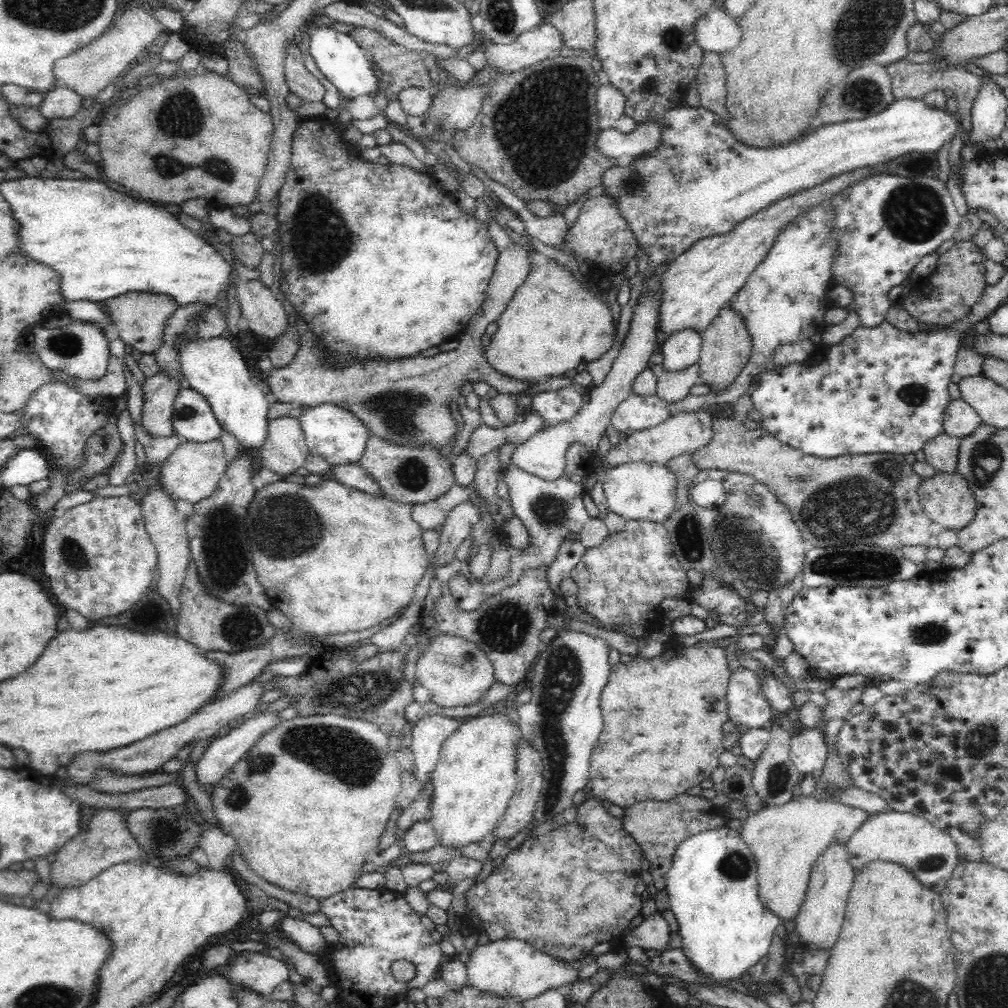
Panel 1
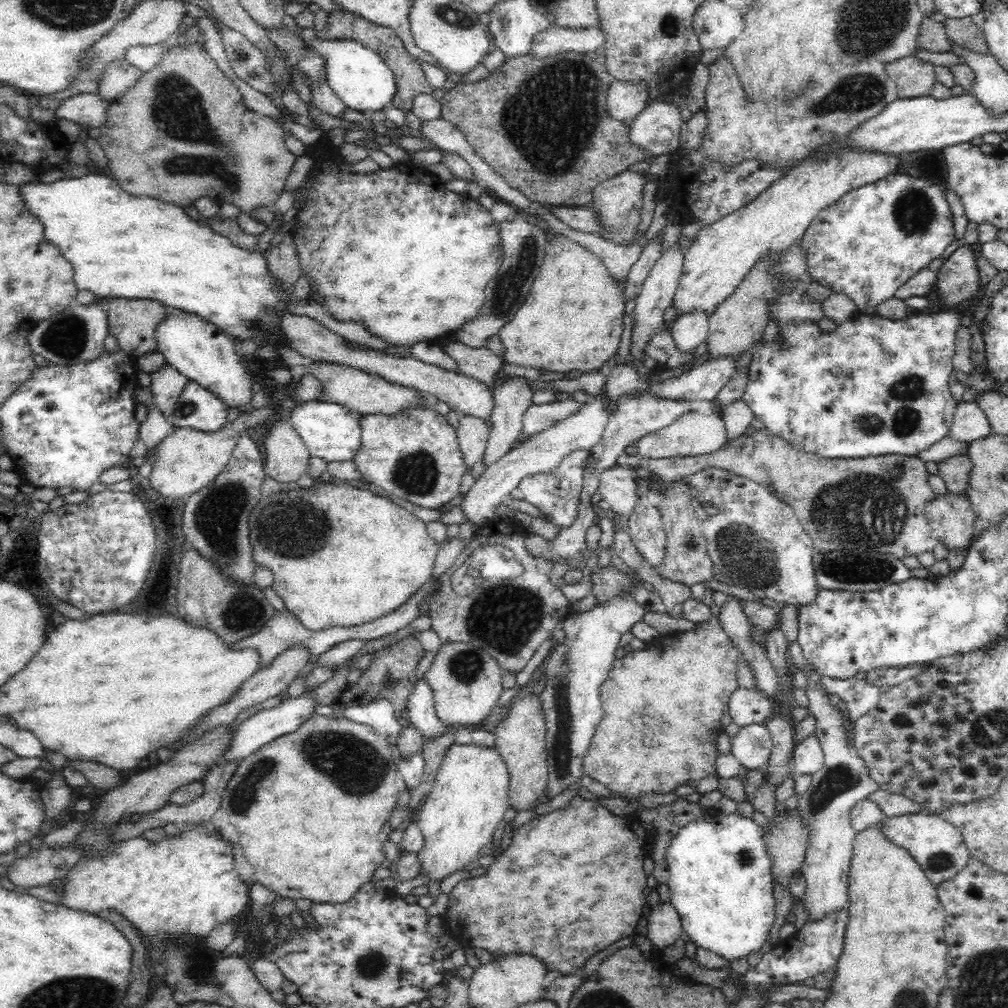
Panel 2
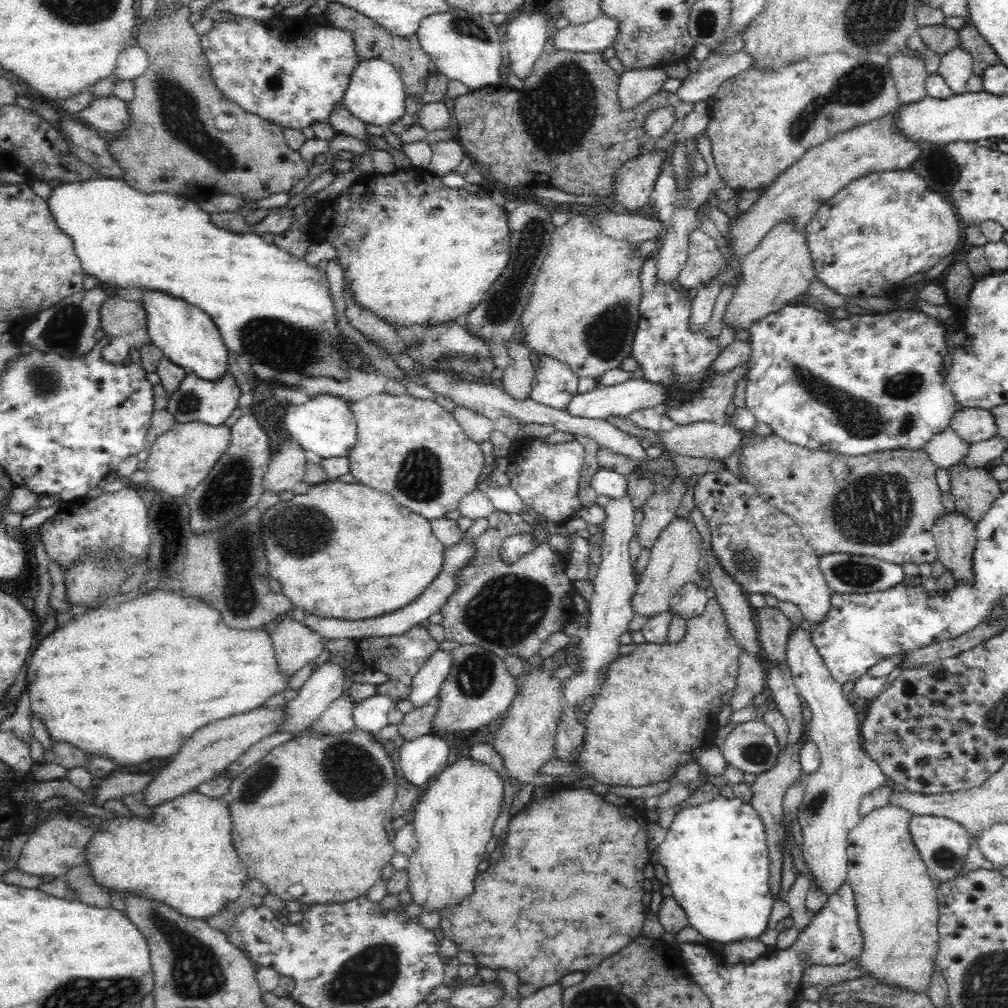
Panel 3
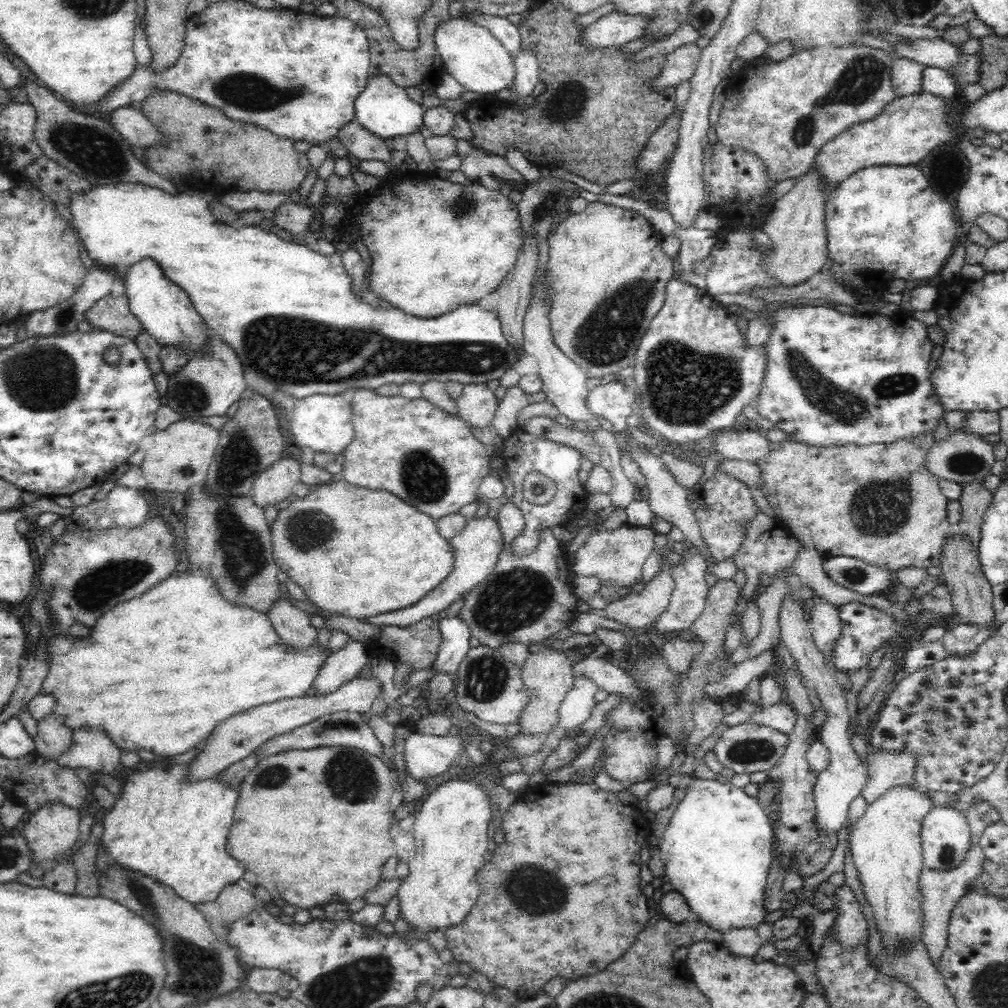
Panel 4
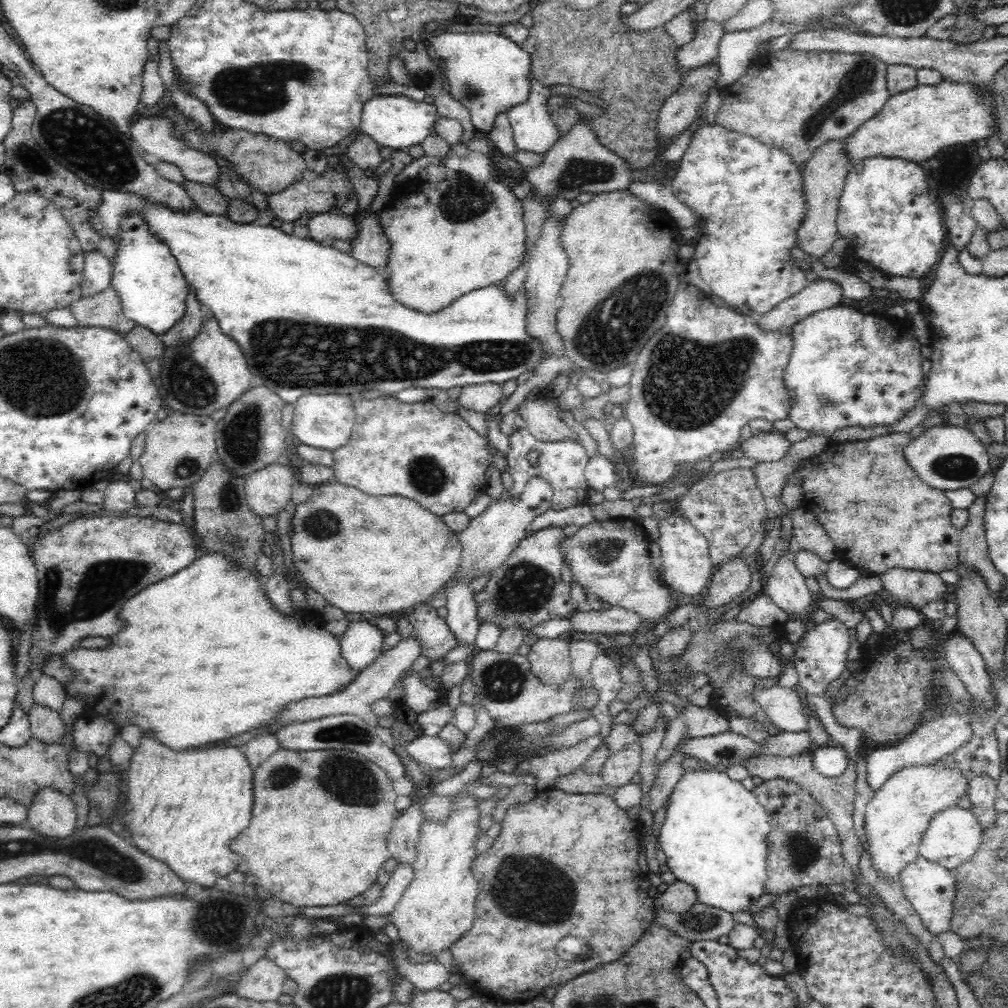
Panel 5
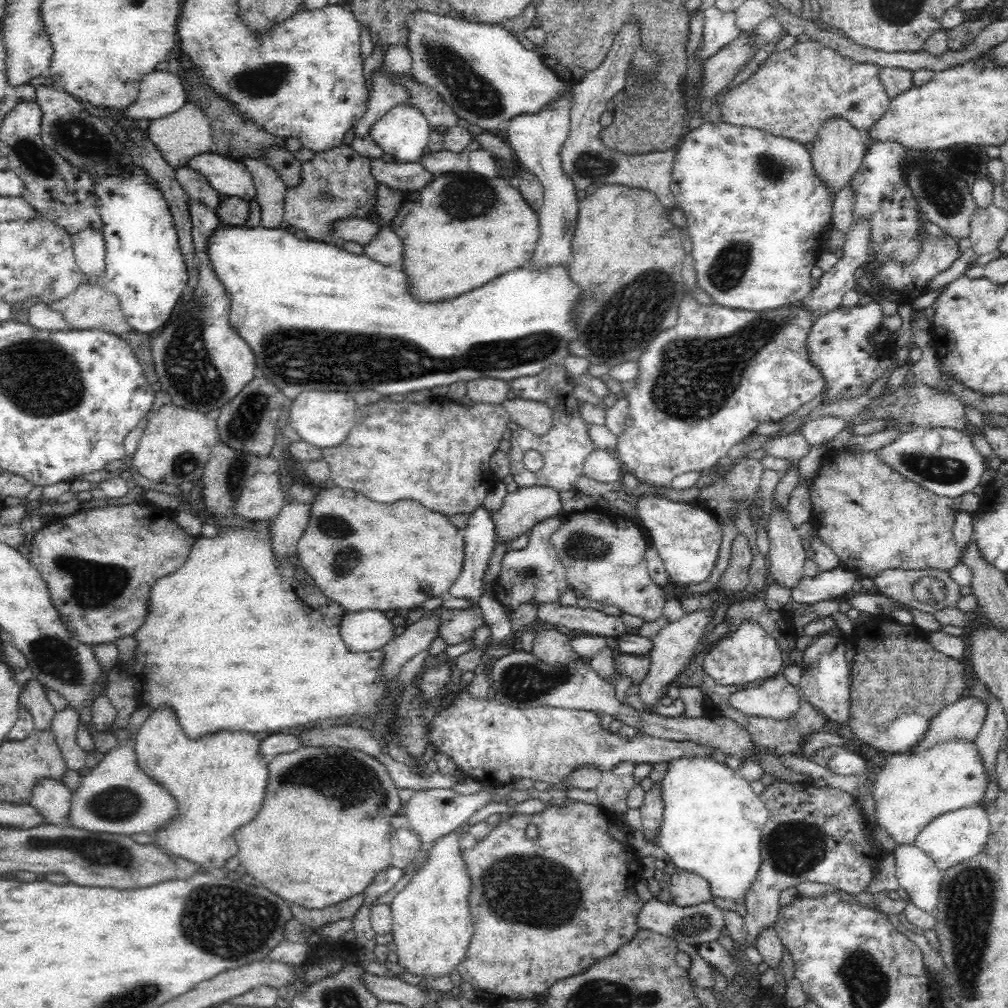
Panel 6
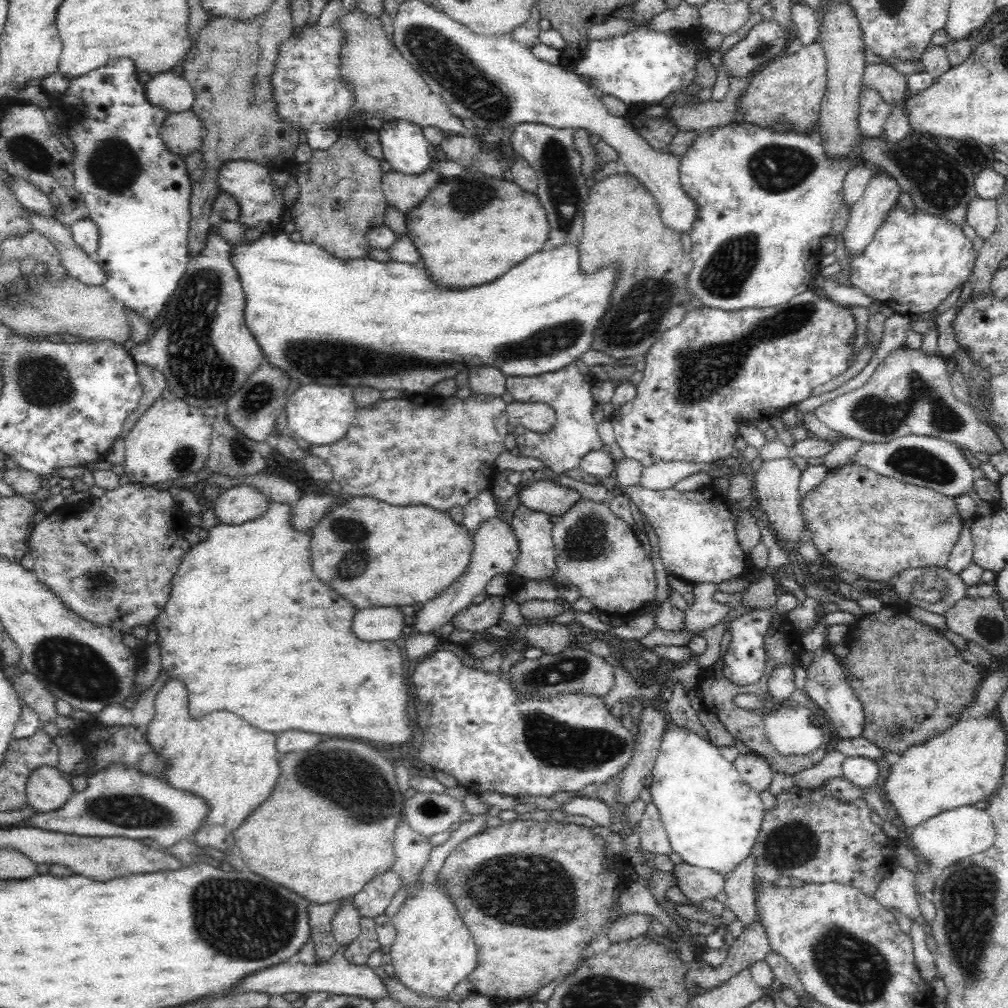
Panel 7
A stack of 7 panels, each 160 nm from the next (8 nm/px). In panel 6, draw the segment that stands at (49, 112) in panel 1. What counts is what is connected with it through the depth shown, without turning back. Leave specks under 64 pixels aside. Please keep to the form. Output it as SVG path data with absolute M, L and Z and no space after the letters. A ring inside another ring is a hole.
M204 153L192 156L184 166L206 177L221 197L237 196L247 202L256 196L248 168L239 160L228 159L218 153Z

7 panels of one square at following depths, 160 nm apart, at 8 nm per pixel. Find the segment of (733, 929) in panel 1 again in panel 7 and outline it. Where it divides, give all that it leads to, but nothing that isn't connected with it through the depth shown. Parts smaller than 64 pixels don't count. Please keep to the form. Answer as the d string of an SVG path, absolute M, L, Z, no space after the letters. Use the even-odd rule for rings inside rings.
M676 726L676 728L668 728L668 730L665 731L664 738L662 739L662 744L660 746L660 752L657 756L651 775L652 784L650 784L649 788L652 794L652 802L654 802L654 805L656 805L658 808L658 812L660 812L660 817L662 823L664 823L672 852L679 856L680 862L689 864L690 866L707 868L708 870L712 870L713 872L720 874L723 878L725 878L725 880L728 880L728 878L732 876L732 872L736 870L735 868L743 860L746 860L750 855L753 854L755 842L757 836L759 835L761 824L766 812L760 795L758 795L755 790L753 791L752 788L750 788L750 786L748 786L744 780L742 780L740 774L735 768L735 764L732 764L729 760L723 758L718 748L712 744L709 744L709 742L700 738L700 736L689 732L689 730L684 730L684 728L678 728L678 726Z

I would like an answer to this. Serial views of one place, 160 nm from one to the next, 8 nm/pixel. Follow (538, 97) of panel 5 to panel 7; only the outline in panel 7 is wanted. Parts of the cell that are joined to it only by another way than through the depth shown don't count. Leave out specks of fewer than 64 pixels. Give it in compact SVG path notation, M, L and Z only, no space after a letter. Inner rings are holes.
M520 123L514 128L509 143L513 151L524 159L541 177L537 196L546 208L546 216L550 222L548 248L564 244L576 244L582 236L582 220L587 203L589 189L586 179L580 173L582 157L574 149L574 128L554 128L547 124Z

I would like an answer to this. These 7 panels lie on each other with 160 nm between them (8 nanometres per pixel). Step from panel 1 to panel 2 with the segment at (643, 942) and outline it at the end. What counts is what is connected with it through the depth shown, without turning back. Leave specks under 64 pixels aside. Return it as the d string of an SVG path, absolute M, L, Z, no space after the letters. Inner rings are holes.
M660 902L652 906L646 928L648 942L659 950L670 946L683 933L680 917L671 903Z

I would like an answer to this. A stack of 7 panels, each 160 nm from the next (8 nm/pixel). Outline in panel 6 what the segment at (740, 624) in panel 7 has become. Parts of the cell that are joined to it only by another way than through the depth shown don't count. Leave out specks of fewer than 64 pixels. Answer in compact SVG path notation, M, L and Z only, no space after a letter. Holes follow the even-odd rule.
M836 566L832 570L818 573L814 578L805 576L799 580L791 592L791 598L804 604L831 600L848 592L856 580L856 575L849 569ZM744 621L736 631L724 636L711 650L704 652L702 667L718 684L747 685L782 674L782 651L777 642L758 623Z

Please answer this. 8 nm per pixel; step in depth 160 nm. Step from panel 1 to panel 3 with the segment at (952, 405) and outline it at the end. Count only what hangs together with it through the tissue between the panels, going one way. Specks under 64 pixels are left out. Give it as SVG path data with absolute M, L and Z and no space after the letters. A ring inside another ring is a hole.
M960 409L952 417L950 426L964 442L971 444L988 440L997 435L994 417L990 410L986 409Z

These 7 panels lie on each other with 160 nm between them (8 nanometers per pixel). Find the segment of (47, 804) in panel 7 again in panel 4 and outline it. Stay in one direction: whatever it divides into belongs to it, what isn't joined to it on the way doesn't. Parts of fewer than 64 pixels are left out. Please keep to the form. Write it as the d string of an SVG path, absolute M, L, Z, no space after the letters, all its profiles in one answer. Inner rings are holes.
M49 804L38 809L38 812L34 811L30 822L26 824L26 828L23 828L24 840L31 852L31 862L48 868L52 866L53 861L58 864L70 859L73 846L78 842L78 836L80 836L78 822L80 822L79 810L69 808L68 805Z

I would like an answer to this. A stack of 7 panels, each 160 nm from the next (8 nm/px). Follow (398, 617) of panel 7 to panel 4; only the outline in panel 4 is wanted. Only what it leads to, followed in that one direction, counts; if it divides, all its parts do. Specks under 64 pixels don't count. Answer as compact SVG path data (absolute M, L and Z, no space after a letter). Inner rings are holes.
M360 642L346 643L342 650L327 656L316 679L312 682L312 695L324 696L344 686L349 680L354 679L358 670L368 662L368 654L364 644Z

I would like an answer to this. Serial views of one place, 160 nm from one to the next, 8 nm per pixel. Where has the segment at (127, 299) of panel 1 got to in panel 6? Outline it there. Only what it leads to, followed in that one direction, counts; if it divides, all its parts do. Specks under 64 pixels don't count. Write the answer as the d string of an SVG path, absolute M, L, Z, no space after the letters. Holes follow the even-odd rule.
M86 281L68 298L50 303L49 307L61 312L72 330L102 329L118 336L131 330L116 295L103 286L93 286Z

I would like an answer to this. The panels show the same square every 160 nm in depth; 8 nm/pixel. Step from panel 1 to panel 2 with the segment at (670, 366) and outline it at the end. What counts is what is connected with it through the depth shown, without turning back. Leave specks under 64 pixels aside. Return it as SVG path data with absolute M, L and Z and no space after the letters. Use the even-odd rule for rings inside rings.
M694 311L690 314L680 315L674 320L672 328L673 342L680 352L692 352L707 340L708 316L702 311Z

